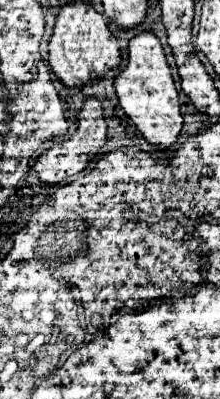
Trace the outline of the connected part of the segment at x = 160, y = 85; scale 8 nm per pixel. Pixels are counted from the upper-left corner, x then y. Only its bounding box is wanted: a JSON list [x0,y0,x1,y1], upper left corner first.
[114,33,182,151]

